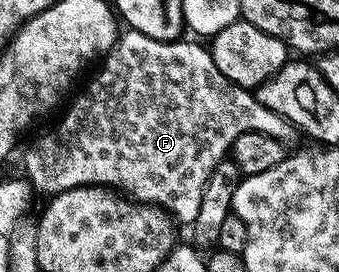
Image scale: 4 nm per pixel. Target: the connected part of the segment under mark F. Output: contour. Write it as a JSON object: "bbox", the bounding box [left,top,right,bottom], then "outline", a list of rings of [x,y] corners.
{"bbox":[24,29,296,225],"outline":[[[132,29],[123,31],[117,37],[116,44],[103,59],[101,63],[103,65],[97,78],[92,79],[86,90],[73,100],[57,126],[38,137],[27,148],[24,154],[24,170],[26,172],[24,176],[33,189],[37,193],[46,194],[45,196],[53,196],[76,188],[107,188],[121,192],[136,203],[162,209],[177,223],[191,225],[195,223],[198,216],[199,207],[202,204],[202,193],[205,190],[206,182],[209,181],[210,174],[214,172],[214,167],[218,166],[218,162],[224,160],[231,153],[233,143],[238,137],[244,133],[262,133],[269,134],[272,138],[278,138],[285,144],[291,143],[291,139],[296,136],[292,124],[281,115],[268,110],[262,102],[258,102],[251,89],[240,87],[226,78],[218,66],[214,65],[211,51],[205,45],[203,47],[198,44],[199,41],[192,41],[194,42],[186,42],[186,40],[164,41],[147,38],[146,35]]]}

